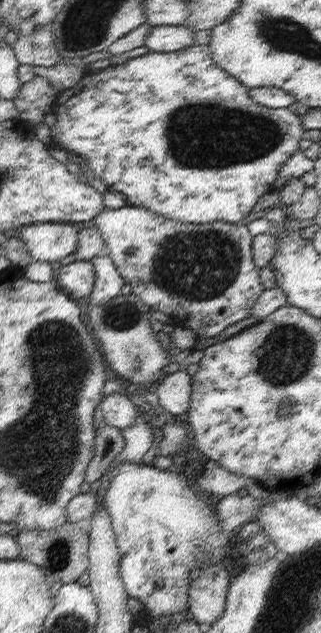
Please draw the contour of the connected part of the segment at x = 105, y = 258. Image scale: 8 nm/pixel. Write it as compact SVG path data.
M103 252L94 261L98 278L96 289L90 297L90 303L100 305L100 303L107 303L112 301L112 299L116 299L122 293L124 283L127 281L122 276L122 272L118 269L115 260L109 252Z

